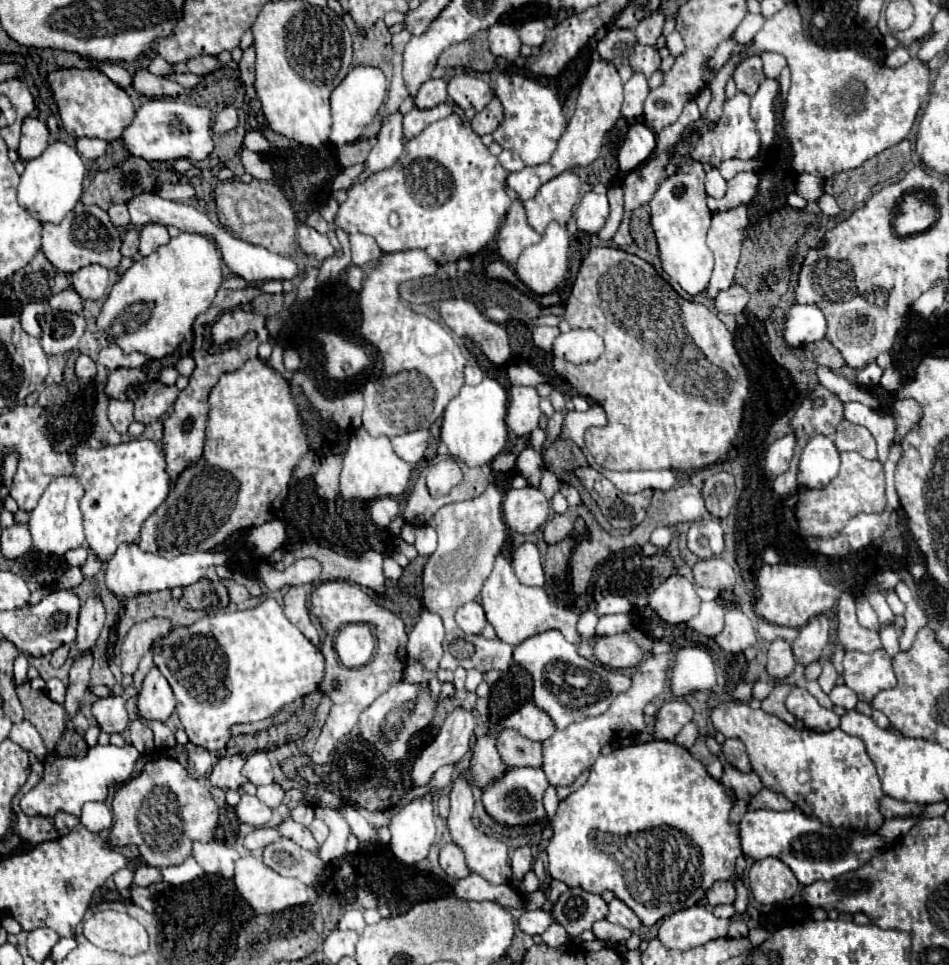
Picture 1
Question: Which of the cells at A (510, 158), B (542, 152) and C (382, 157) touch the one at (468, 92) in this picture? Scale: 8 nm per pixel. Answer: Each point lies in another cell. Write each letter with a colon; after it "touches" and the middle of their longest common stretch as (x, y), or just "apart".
A: apart
B: touches (491, 88)
C: apart

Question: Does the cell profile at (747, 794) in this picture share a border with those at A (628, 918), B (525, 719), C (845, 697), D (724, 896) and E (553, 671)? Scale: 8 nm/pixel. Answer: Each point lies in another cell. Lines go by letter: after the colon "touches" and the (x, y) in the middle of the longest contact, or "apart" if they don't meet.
A: apart
B: apart
C: apart
D: apart
E: apart

